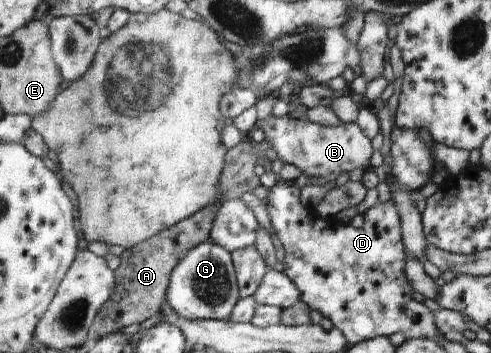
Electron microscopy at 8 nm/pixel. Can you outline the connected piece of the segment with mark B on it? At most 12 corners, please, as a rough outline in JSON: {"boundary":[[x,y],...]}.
{"boundary":[[257,121],[277,165],[334,184],[373,151],[356,122]]}

